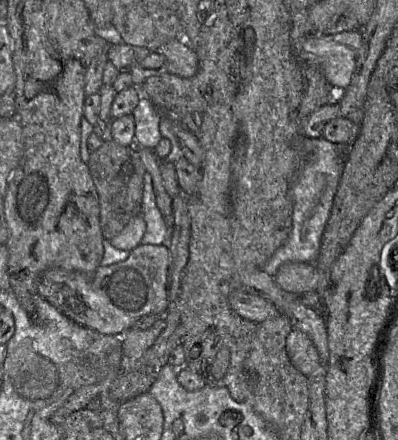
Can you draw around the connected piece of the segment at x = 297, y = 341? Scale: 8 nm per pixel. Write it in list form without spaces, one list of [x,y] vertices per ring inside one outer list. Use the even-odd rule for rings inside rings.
[[[293,328],[287,336],[286,352],[294,367],[306,377],[311,376],[321,365],[312,340],[296,328]]]

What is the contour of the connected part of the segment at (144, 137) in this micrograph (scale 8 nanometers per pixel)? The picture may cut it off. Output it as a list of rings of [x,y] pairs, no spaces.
[[[145,96],[131,113],[135,120],[135,146],[154,150],[162,136],[160,133],[161,111]]]

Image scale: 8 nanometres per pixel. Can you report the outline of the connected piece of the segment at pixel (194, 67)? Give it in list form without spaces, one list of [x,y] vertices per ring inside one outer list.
[[[174,38],[158,50],[167,59],[168,72],[183,78],[193,77],[198,70],[198,57],[193,48],[181,38]]]

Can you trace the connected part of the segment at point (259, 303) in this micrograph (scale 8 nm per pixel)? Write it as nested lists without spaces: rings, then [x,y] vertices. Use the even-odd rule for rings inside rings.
[[[233,290],[229,295],[229,304],[240,317],[254,323],[261,323],[281,314],[270,301],[243,290]]]

